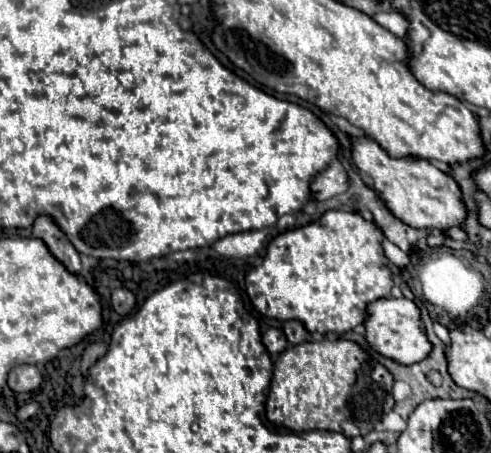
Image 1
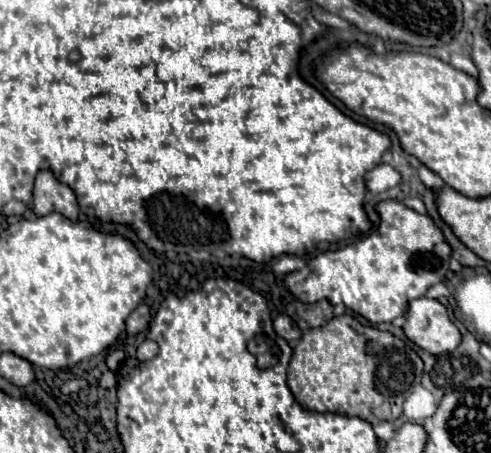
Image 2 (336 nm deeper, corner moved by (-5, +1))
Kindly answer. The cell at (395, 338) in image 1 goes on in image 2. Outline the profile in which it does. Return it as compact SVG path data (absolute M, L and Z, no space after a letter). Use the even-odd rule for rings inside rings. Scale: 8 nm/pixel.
M428 297L408 303L406 323L402 329L414 345L432 355L448 353L460 343L460 331L450 321L446 307Z

